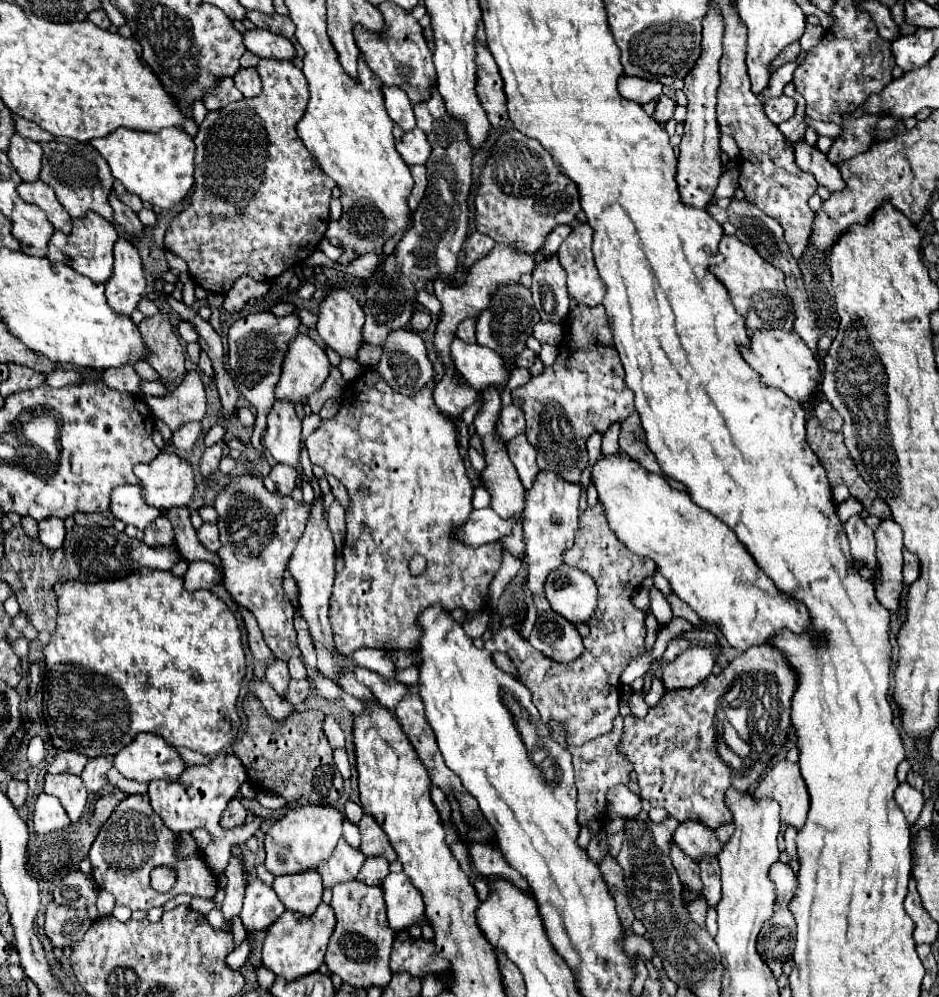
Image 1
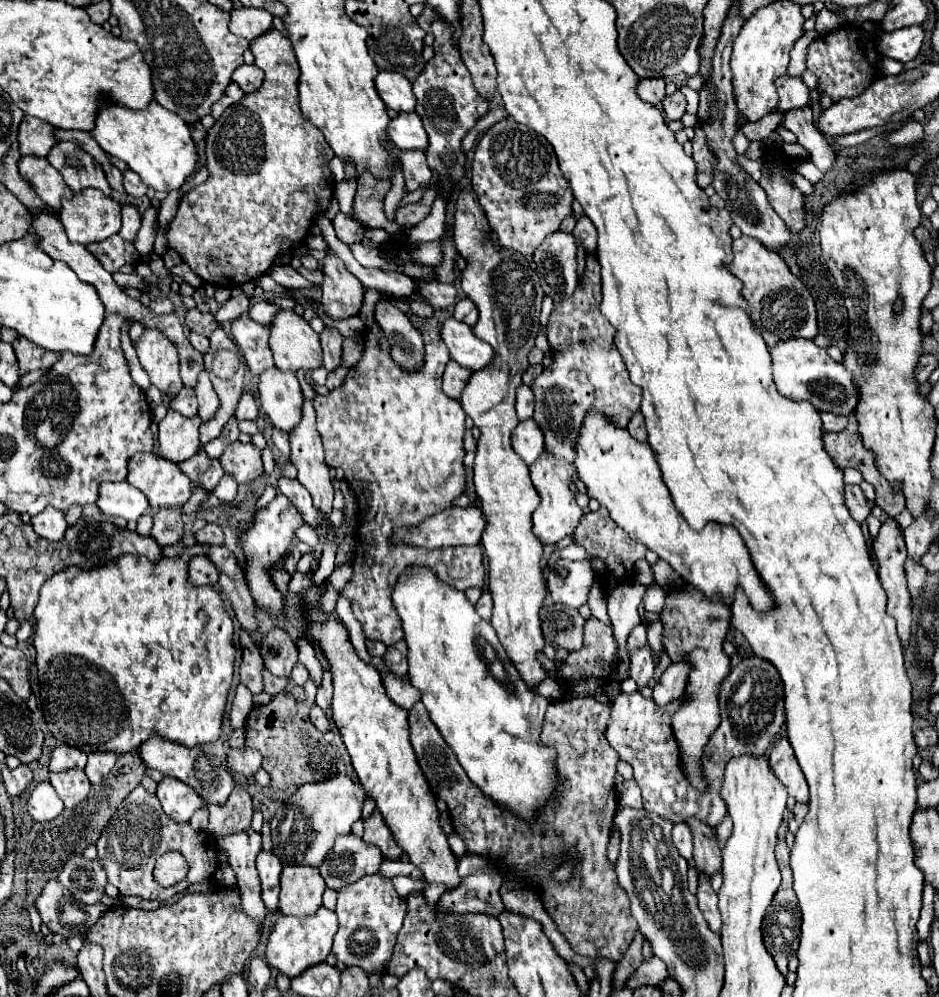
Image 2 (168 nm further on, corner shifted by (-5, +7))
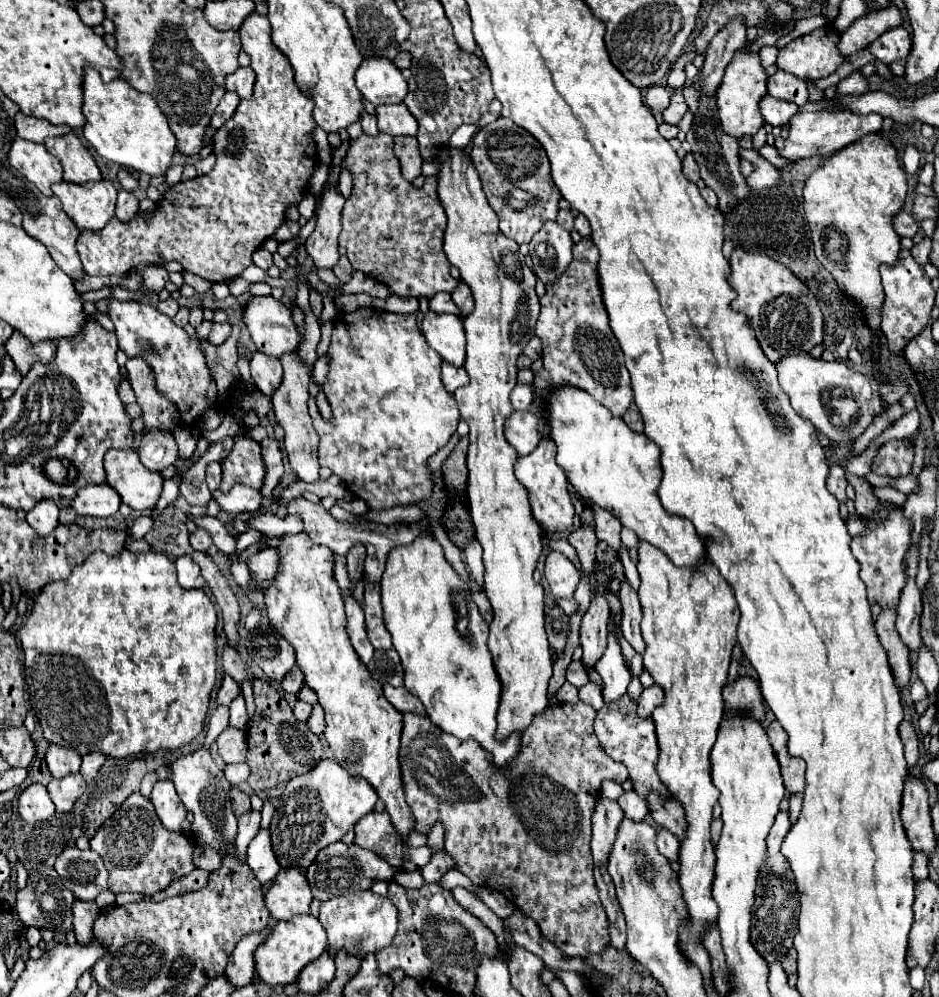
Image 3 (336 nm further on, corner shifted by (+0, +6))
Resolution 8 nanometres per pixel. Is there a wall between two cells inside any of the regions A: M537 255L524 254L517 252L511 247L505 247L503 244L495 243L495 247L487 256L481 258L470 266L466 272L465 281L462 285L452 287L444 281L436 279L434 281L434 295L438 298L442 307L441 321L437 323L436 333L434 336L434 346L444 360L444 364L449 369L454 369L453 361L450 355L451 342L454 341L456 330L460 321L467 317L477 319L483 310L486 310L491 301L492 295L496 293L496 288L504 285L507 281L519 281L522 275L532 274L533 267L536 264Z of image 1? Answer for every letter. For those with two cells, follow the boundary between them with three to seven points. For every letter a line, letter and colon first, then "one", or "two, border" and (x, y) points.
A: one

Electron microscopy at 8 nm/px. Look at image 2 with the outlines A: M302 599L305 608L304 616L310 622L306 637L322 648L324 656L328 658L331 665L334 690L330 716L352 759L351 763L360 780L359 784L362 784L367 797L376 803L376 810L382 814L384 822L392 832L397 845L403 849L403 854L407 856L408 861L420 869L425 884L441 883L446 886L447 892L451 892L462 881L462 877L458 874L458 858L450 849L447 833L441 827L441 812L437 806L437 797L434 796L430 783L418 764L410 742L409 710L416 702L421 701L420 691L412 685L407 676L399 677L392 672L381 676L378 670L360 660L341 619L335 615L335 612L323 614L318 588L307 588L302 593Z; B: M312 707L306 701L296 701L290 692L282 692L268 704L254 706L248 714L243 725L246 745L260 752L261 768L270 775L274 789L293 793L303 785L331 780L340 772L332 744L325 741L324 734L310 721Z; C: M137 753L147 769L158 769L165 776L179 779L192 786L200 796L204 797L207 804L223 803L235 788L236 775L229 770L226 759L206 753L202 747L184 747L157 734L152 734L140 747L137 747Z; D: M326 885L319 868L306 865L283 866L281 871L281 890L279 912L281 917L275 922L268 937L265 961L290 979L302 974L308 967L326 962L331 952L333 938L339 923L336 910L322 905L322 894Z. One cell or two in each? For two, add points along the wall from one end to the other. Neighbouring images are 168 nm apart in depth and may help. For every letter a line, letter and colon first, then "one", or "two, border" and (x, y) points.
A: two, border (382, 676), (381, 682), (386, 694), (402, 708), (408, 710)
B: one
C: one
D: two, border (322, 907), (320, 906), (309, 915), (281, 915)

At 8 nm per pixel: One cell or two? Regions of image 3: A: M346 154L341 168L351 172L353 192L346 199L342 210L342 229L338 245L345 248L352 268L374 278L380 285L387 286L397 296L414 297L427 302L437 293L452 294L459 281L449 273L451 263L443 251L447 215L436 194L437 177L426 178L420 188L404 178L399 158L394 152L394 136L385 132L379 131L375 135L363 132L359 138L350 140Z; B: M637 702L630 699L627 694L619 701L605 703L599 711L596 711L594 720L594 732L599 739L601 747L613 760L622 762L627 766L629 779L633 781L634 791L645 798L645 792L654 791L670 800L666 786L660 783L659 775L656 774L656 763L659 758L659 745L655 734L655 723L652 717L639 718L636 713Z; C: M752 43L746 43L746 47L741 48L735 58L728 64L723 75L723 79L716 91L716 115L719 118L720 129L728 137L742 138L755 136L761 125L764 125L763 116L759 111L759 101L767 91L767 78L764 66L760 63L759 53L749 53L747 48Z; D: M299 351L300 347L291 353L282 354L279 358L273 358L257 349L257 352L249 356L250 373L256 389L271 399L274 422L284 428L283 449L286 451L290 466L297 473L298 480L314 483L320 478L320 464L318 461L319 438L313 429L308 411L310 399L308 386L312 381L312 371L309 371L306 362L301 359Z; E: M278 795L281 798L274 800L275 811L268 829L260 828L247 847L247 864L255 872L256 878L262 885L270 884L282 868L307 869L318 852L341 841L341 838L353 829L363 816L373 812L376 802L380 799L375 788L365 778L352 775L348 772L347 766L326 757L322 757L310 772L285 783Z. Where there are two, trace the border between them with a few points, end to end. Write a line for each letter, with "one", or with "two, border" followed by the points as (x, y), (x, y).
A: one
B: one
C: one
D: two, border (279, 358), (282, 375), (277, 387), (268, 397)
E: two, border (268, 828), (272, 851), (276, 862), (281, 868)

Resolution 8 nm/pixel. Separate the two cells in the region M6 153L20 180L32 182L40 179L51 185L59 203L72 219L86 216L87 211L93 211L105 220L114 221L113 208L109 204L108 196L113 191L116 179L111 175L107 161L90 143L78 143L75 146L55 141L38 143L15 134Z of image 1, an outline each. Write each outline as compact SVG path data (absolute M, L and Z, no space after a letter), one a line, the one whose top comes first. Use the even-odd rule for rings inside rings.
M15 134L6 153L21 181L39 179L43 156L40 143Z
M42 142L42 168L39 179L54 188L59 203L64 206L72 219L86 216L87 211L97 212L103 219L114 221L113 208L108 196L113 191L116 179L111 175L109 164L90 143L75 146L63 142Z

